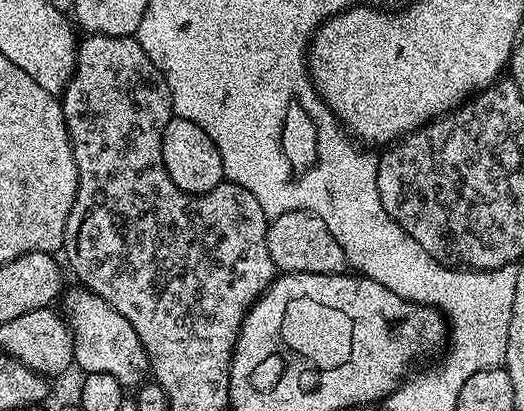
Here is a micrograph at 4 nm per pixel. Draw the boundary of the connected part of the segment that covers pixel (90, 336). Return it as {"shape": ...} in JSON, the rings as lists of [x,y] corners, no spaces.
{"shape":[[[68,287],[61,300],[62,315],[75,340],[74,367],[79,367],[83,374],[113,374],[113,378],[117,378],[117,382],[127,390],[144,383],[149,376],[149,365],[145,346],[141,346],[141,338],[137,338],[137,330],[133,330],[133,326],[129,326],[129,322],[125,322],[109,302],[105,302],[105,298],[93,294],[89,288],[74,287]]]}

